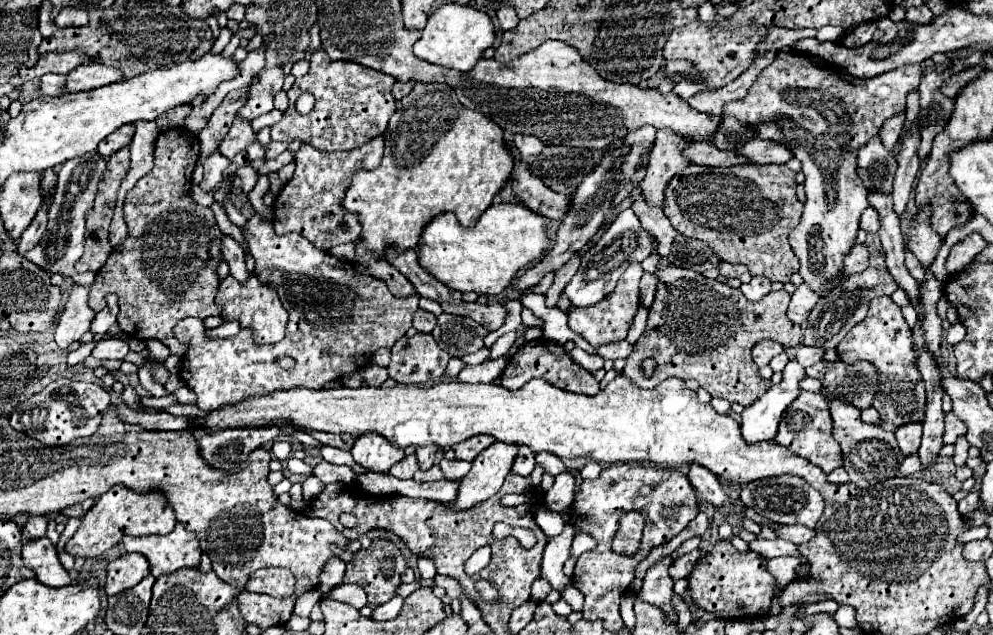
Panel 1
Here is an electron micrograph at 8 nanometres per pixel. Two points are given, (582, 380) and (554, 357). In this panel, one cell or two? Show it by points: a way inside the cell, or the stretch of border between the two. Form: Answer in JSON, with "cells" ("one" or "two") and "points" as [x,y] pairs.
{"cells":"one","points":[[570,368]]}

